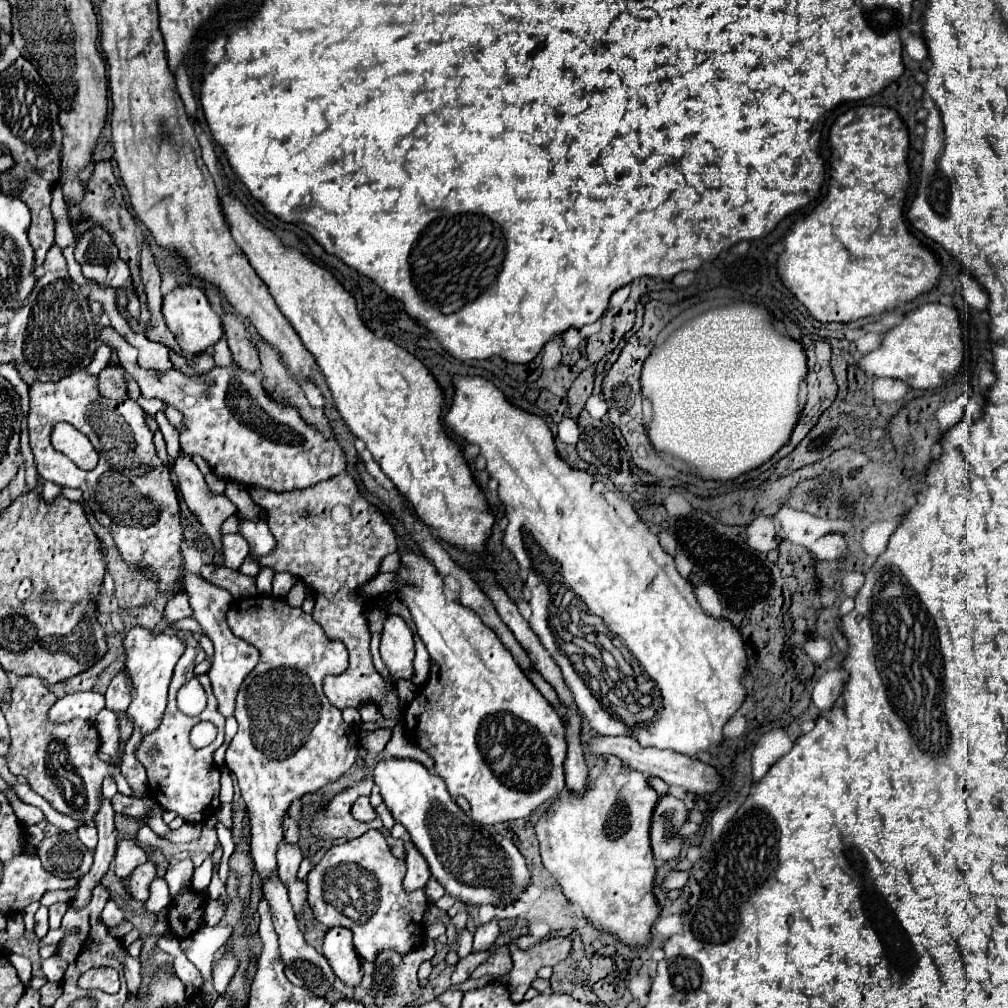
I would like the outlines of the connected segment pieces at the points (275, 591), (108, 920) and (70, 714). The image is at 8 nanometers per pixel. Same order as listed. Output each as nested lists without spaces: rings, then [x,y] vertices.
[[[290,572],[274,574],[274,578],[272,578],[272,596],[274,598],[286,598],[286,594],[294,586],[294,582],[296,582],[296,578]]]
[[[108,902],[100,914],[100,920],[108,926],[108,928],[116,928],[122,920],[124,920],[124,912],[114,904],[114,902]]]
[[[76,692],[60,698],[52,710],[50,720],[54,722],[68,722],[72,718],[82,720],[96,720],[96,714],[104,708],[104,696],[98,692]]]

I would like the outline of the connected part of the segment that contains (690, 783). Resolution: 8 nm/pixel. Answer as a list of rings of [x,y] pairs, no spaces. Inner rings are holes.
[[[598,736],[590,742],[590,750],[594,752],[594,756],[598,760],[606,760],[608,754],[616,754],[620,760],[624,760],[624,764],[630,764],[634,770],[644,772],[648,776],[656,776],[662,778],[668,786],[682,786],[686,792],[692,792],[696,796],[702,796],[706,792],[714,792],[718,790],[718,786],[722,784],[716,768],[702,764],[690,756],[672,752],[672,750],[658,750],[658,748],[644,748],[640,746],[640,742],[632,736]]]

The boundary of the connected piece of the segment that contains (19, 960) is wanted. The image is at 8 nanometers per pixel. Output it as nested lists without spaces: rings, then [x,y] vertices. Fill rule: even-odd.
[[[10,954],[8,958],[10,958],[12,966],[16,968],[18,978],[22,980],[22,984],[28,984],[28,980],[32,978],[32,972],[30,972],[30,960],[24,958],[24,956],[18,956],[18,954]]]

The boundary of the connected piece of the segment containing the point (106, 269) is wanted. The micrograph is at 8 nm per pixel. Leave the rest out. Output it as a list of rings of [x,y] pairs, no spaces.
[[[92,228],[82,240],[76,242],[76,262],[82,266],[82,274],[86,280],[92,280],[100,286],[112,286],[114,290],[124,290],[126,292],[126,304],[124,304],[124,318],[128,322],[140,322],[140,300],[132,288],[130,272],[126,264],[118,258],[118,248],[112,244],[110,234],[104,228]]]

